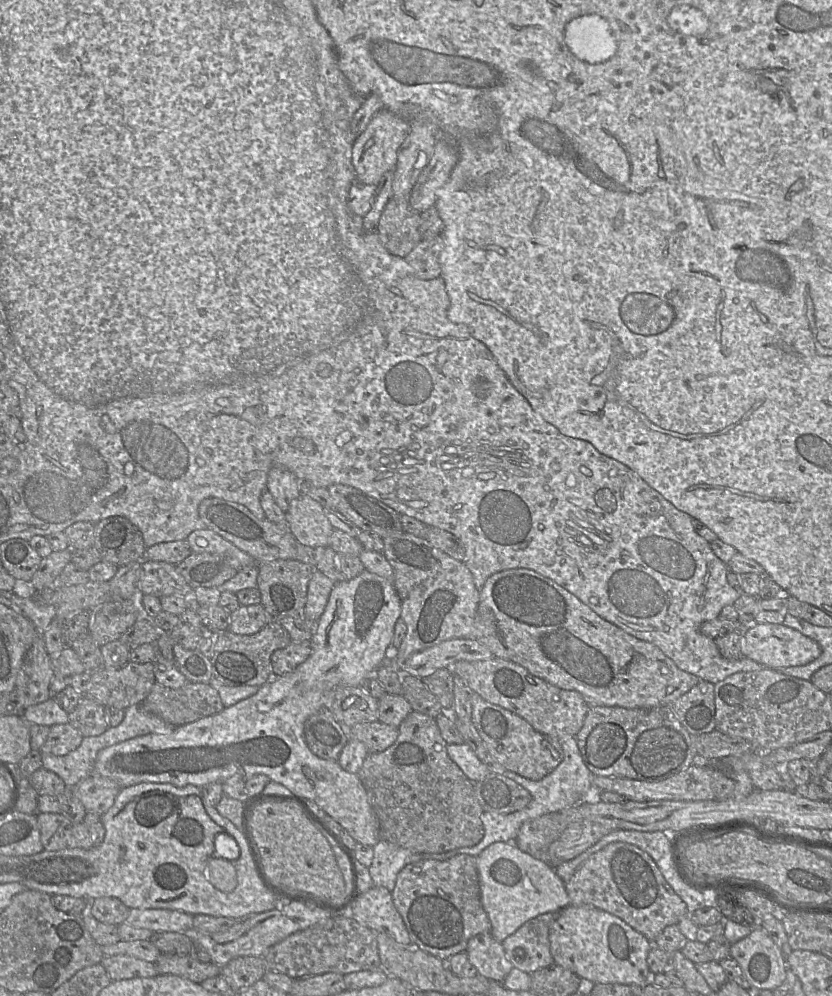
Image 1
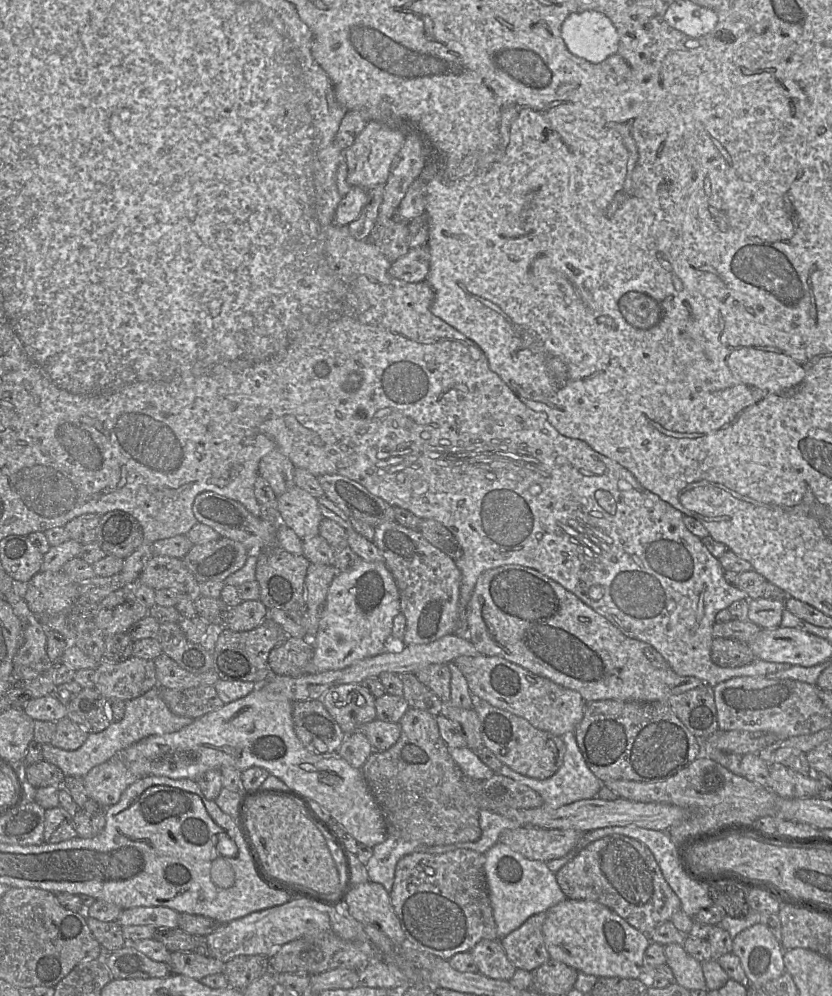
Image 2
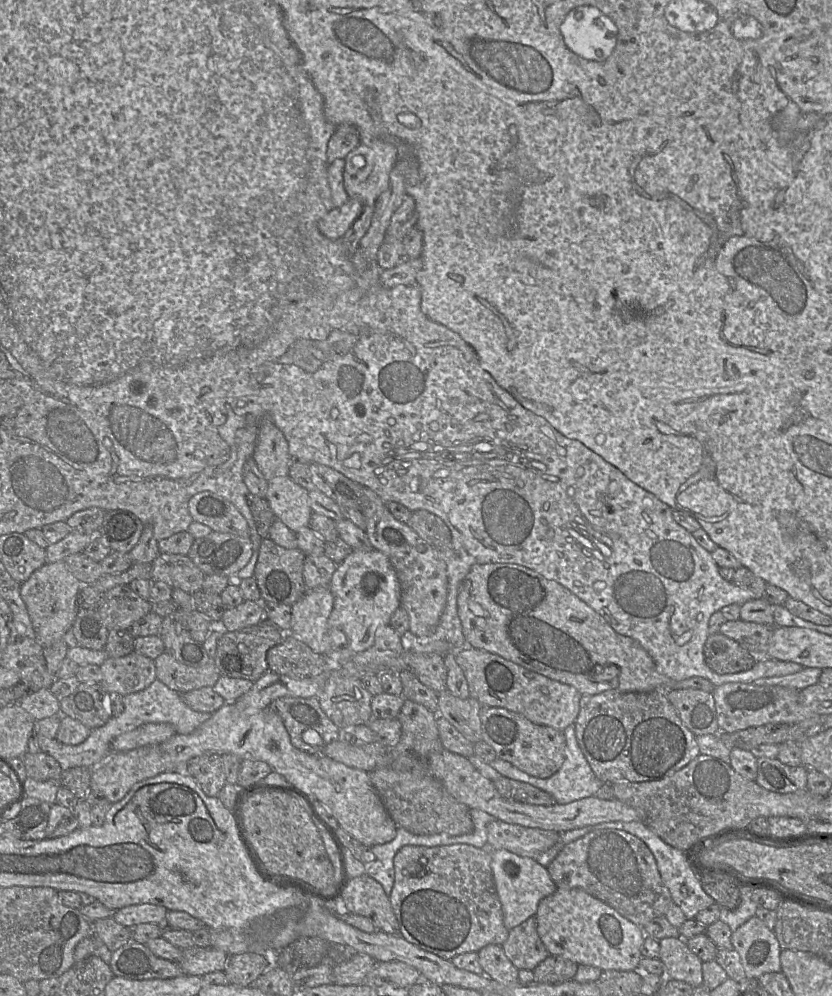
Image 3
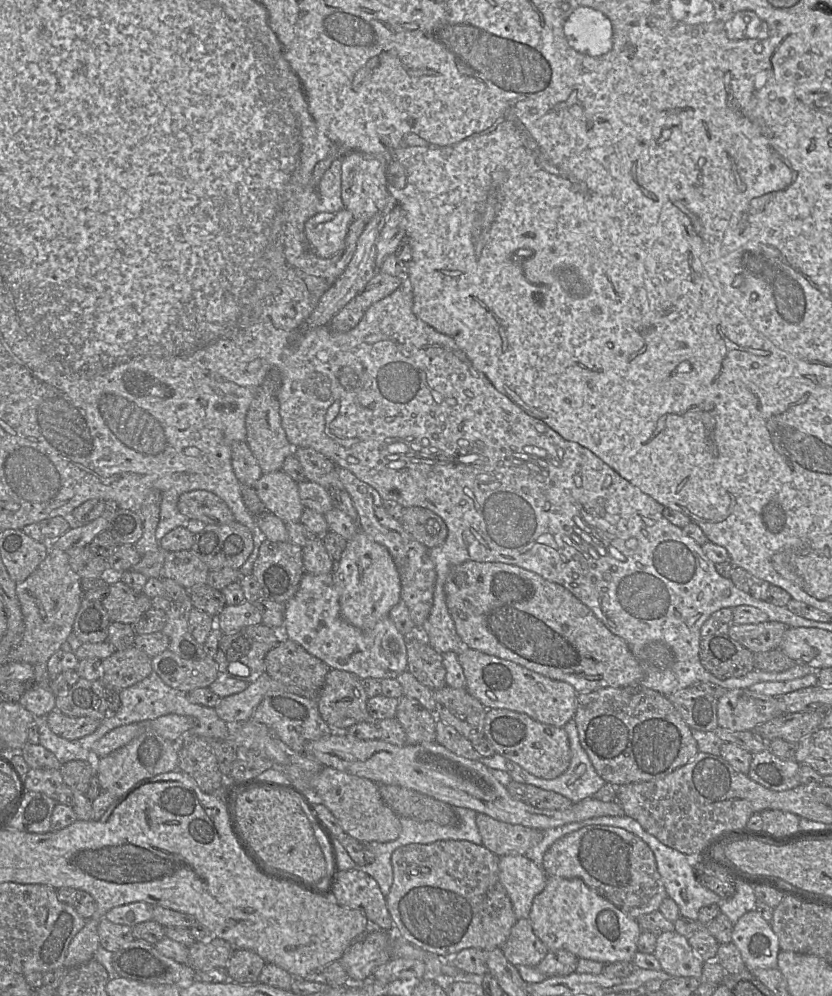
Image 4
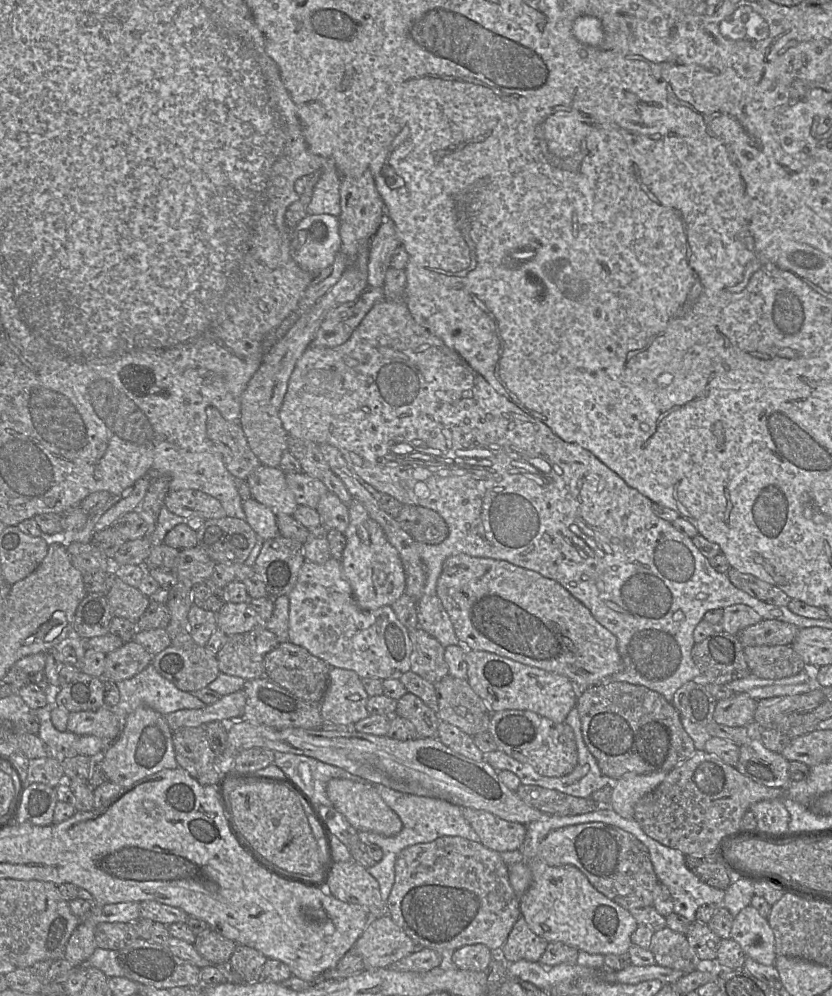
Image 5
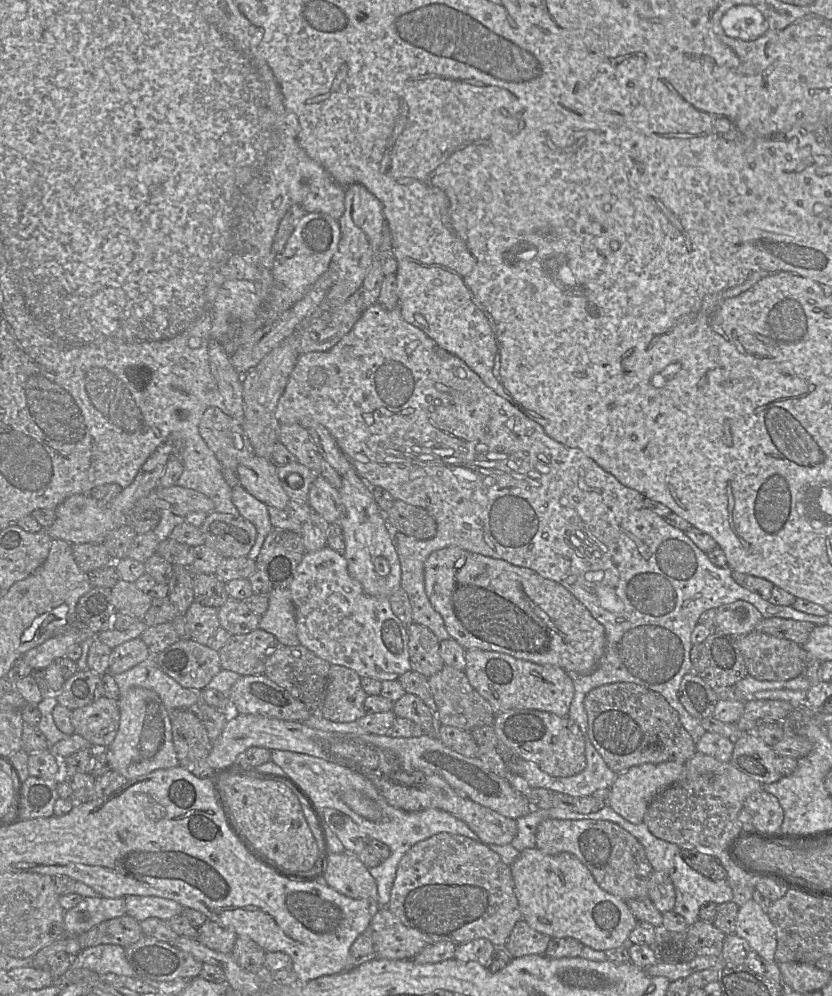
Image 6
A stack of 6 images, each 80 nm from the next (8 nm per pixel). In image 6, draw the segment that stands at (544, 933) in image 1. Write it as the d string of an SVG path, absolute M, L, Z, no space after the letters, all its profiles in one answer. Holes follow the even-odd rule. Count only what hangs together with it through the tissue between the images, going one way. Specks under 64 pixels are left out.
M521 918L515 924L504 947L512 958L531 954L542 955L545 953L550 939L551 937L533 929Z

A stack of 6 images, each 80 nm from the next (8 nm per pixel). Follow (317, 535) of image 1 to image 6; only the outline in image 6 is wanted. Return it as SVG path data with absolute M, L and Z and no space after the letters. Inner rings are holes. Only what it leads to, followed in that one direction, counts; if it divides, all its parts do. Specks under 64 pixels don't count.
M254 454L241 461L236 472L240 485L248 493L267 506L285 510L290 498L280 483L277 465L271 459Z

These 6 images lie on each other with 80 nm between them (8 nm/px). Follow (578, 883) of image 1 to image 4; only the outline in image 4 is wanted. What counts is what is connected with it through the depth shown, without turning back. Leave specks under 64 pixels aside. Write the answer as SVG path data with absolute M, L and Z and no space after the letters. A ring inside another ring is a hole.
M590 825L558 839L545 852L542 868L547 876L581 879L633 919L659 910L668 896L649 846L635 834L619 827Z

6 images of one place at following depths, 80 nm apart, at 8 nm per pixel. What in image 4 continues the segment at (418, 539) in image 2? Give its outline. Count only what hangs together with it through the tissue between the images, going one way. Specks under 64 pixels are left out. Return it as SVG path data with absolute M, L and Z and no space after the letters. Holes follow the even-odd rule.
M337 467L337 473L344 489L349 493L358 513L358 526L373 541L386 547L391 554L400 575L401 600L408 607L416 630L427 620L433 605L437 573L429 556L429 548L416 541L404 530L399 520L392 517L383 507L383 499L376 489L359 480L349 470Z

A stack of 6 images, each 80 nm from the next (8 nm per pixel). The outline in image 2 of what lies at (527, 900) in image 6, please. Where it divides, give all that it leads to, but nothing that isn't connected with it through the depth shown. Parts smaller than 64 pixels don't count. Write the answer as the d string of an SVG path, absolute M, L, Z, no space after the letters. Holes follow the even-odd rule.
M568 898L549 908L545 913L542 932L550 958L560 961L578 972L598 978L639 978L644 964L644 953L651 940L648 935L631 926L617 913L598 902Z

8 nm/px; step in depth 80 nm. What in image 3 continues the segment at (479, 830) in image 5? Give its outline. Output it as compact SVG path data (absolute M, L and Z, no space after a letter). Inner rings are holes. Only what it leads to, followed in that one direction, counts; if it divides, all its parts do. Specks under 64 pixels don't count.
M493 820L487 826L487 842L490 850L507 850L534 860L552 848L560 833L527 828Z

